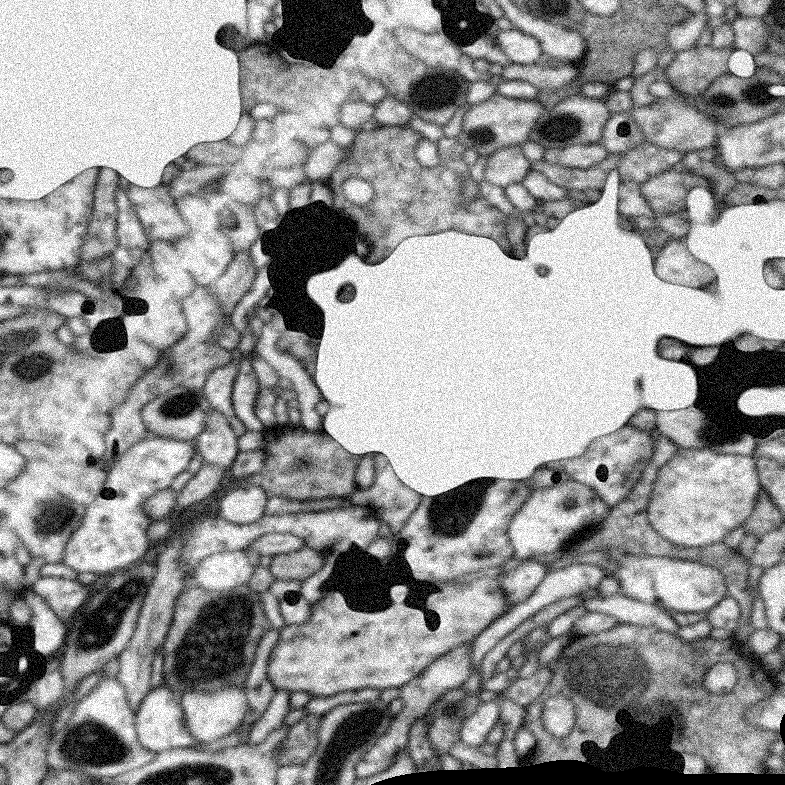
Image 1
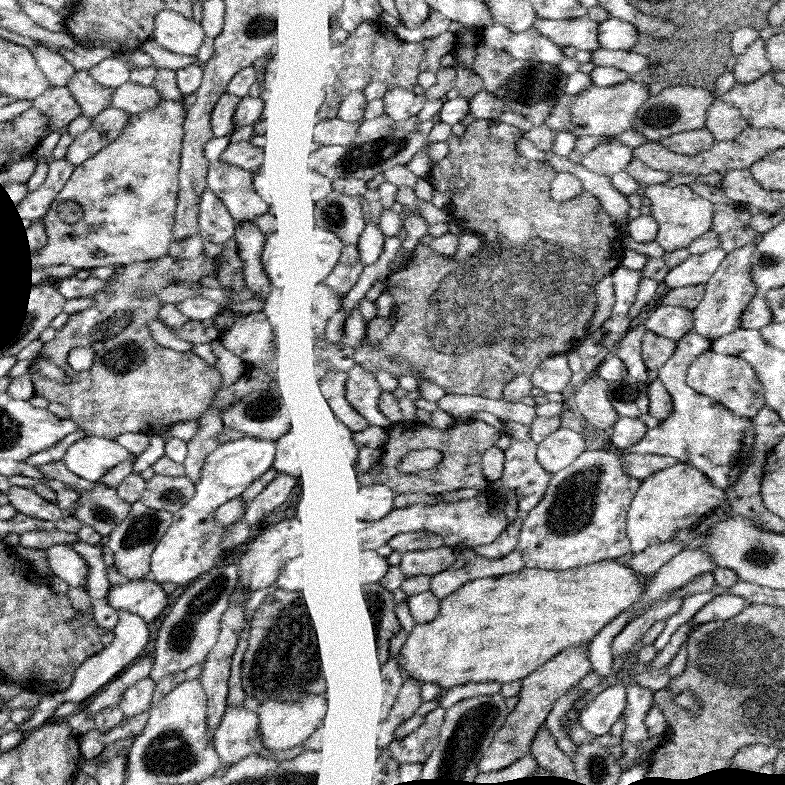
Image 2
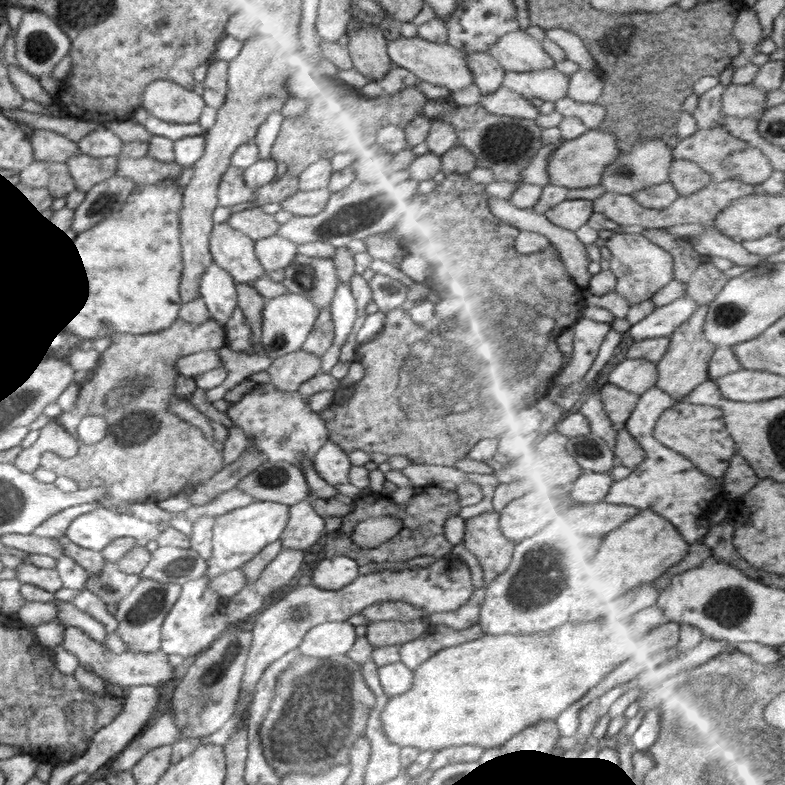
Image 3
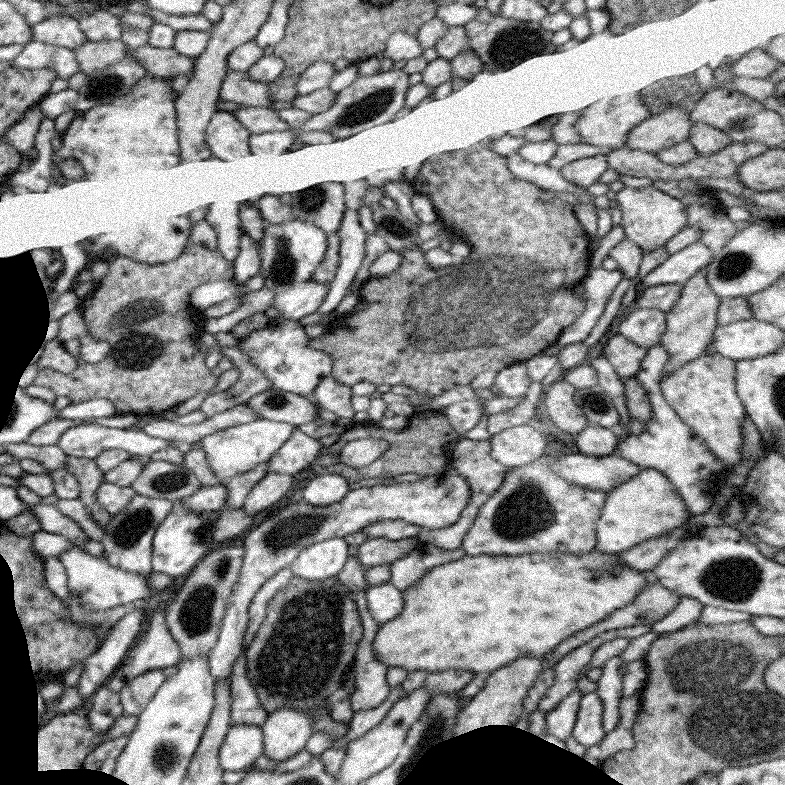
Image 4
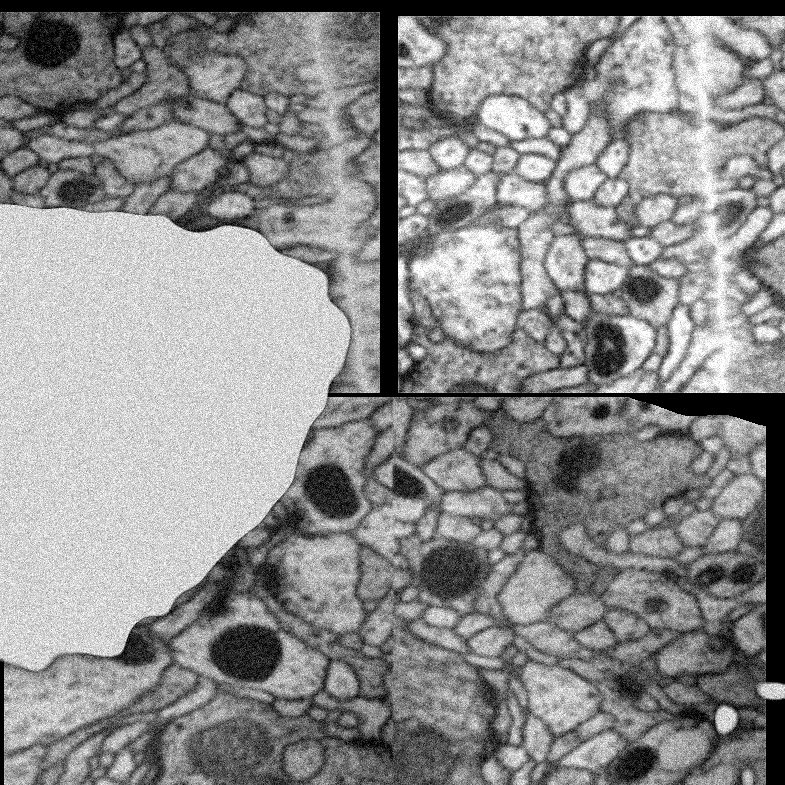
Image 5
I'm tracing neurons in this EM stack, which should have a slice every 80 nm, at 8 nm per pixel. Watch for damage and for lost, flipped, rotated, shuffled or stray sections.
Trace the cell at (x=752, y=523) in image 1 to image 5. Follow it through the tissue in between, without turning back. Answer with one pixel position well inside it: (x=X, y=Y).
(x=378, y=577)

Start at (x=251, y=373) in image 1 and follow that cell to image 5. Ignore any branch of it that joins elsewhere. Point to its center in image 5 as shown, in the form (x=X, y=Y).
(x=249, y=108)

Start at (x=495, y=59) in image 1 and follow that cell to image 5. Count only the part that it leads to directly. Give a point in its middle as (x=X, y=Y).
(x=487, y=503)

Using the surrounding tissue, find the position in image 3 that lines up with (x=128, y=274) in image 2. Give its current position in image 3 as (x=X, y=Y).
(x=135, y=345)

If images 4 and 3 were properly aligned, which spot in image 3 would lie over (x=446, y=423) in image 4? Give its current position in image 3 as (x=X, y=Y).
(x=452, y=499)

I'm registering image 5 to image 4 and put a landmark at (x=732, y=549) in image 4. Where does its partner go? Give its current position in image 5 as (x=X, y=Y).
(x=250, y=622)

